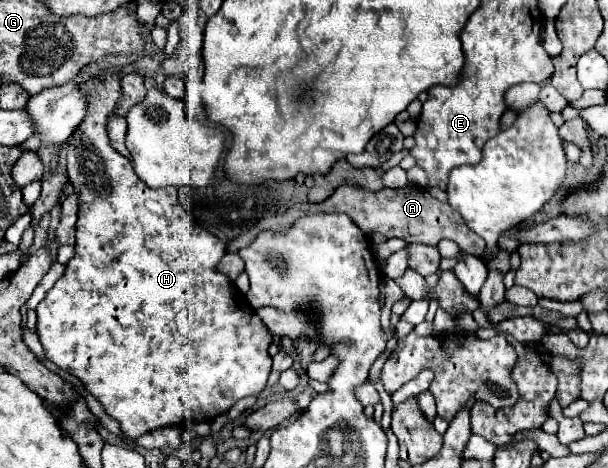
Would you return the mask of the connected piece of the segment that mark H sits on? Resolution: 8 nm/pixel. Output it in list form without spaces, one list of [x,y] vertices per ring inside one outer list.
[[[105,72],[101,78],[89,80],[83,86],[83,90],[85,90],[85,94],[89,94],[89,112],[87,112],[85,120],[79,124],[79,128],[75,130],[75,134],[69,142],[69,148],[67,148],[67,176],[69,176],[69,182],[75,186],[77,194],[81,196],[79,220],[77,220],[77,240],[75,240],[77,252],[67,262],[65,274],[57,280],[57,284],[47,292],[45,300],[37,306],[39,340],[45,348],[47,358],[53,364],[57,364],[61,370],[67,370],[69,374],[79,378],[83,382],[85,390],[99,400],[103,410],[119,422],[121,432],[127,438],[137,440],[139,436],[143,436],[155,428],[163,428],[163,426],[183,426],[185,422],[187,424],[211,422],[213,418],[225,414],[237,400],[241,400],[245,396],[259,396],[259,392],[265,388],[269,372],[271,372],[271,356],[267,354],[265,338],[263,338],[263,346],[261,346],[261,332],[267,332],[267,336],[269,336],[269,330],[261,322],[261,318],[255,314],[251,304],[247,304],[247,298],[235,288],[235,284],[225,274],[221,274],[217,270],[217,264],[225,256],[227,246],[217,236],[213,236],[209,230],[193,224],[187,210],[179,202],[177,188],[173,188],[173,186],[157,188],[157,190],[147,188],[147,184],[143,184],[143,180],[135,178],[135,172],[131,172],[131,162],[109,146],[105,126],[107,126],[109,116],[113,116],[117,100],[121,98],[121,86],[119,86],[117,74]]]

